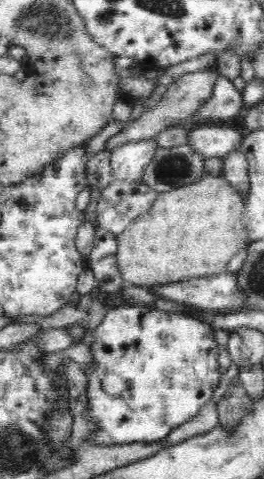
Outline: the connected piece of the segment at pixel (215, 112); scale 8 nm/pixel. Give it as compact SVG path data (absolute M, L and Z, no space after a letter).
M219 76L214 86L211 103L201 113L201 117L193 121L193 125L196 126L208 119L228 120L238 115L241 109L243 109L242 95L228 79Z

